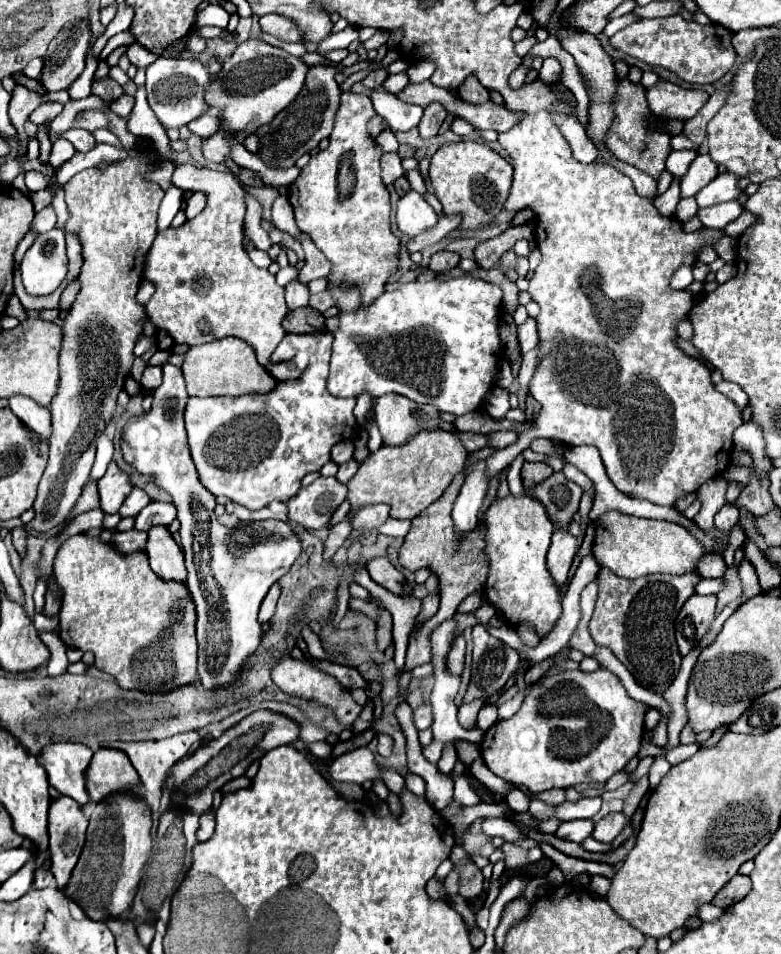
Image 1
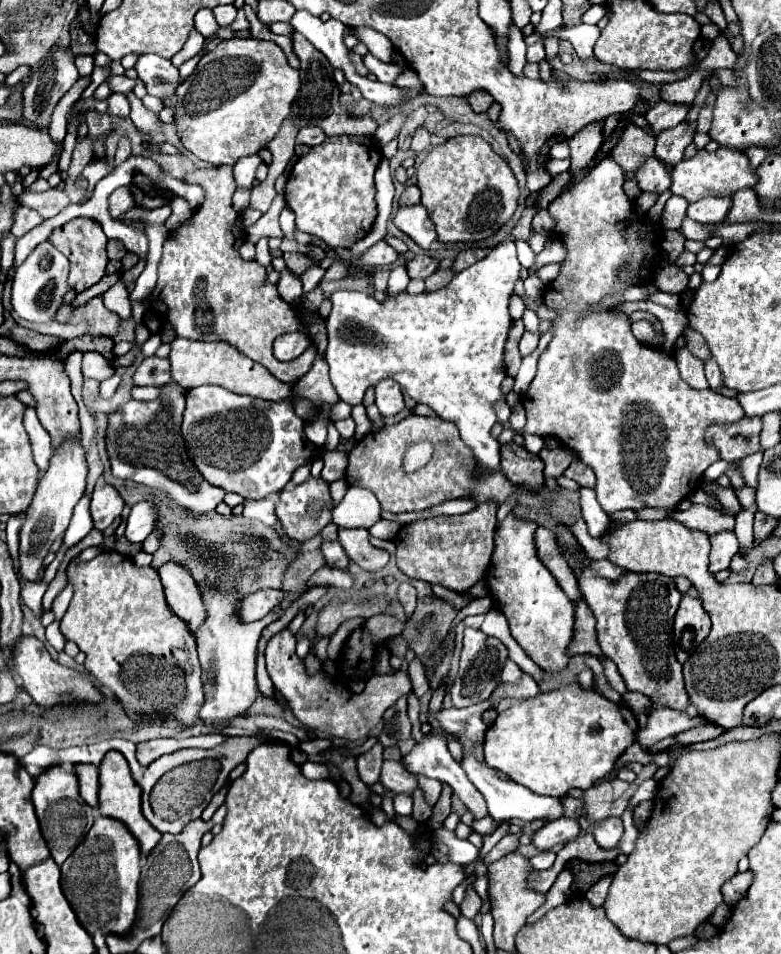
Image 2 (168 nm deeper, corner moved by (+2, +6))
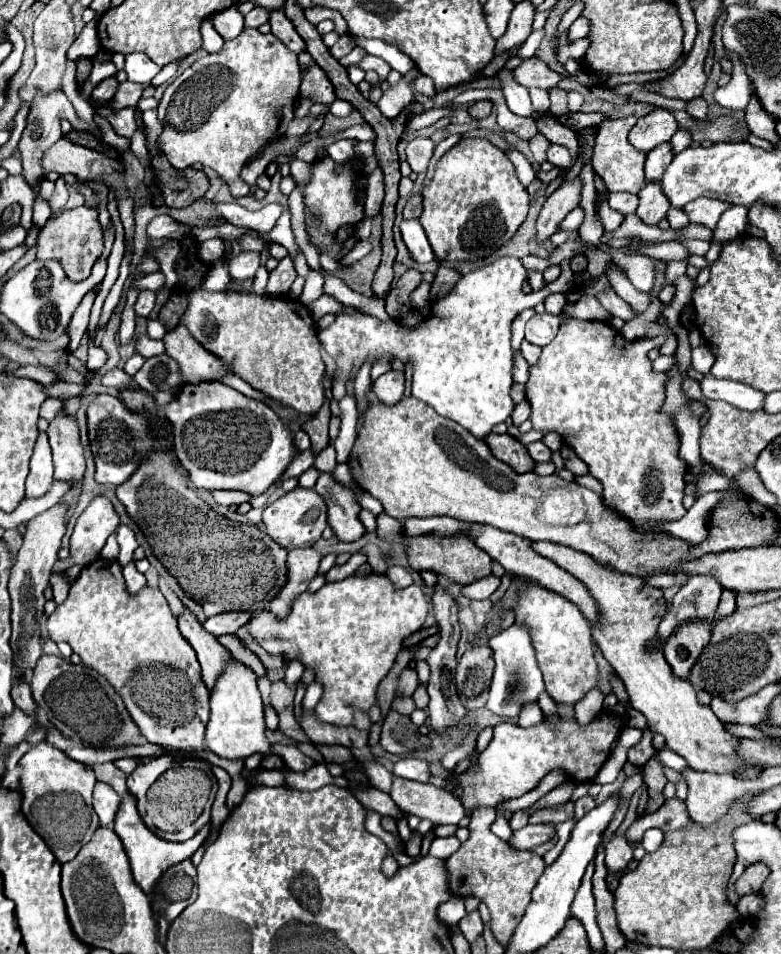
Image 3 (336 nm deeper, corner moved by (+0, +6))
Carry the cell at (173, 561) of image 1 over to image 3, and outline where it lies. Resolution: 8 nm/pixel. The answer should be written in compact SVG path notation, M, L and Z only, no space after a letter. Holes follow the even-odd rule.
M183 607L183 611L177 617L179 621L179 631L181 635L191 643L191 647L197 653L197 659L203 669L203 681L211 689L219 671L223 669L223 663L231 661L231 653L217 641L215 635L203 629L203 623L197 621L191 609Z

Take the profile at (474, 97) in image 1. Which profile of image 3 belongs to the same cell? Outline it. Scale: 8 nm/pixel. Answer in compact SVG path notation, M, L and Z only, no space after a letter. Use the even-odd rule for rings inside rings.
M489 99L475 101L475 103L469 107L469 115L471 115L473 119L485 119L491 111L493 111L493 103L491 103Z

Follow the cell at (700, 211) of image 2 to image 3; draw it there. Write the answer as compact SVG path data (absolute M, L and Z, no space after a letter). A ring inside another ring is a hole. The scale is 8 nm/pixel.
M703 197L703 199L695 199L691 203L687 203L683 209L687 211L691 223L701 223L701 225L707 225L711 229L715 229L719 217L723 215L723 211L727 211L731 207L731 203L723 203L719 199L709 199L709 197Z

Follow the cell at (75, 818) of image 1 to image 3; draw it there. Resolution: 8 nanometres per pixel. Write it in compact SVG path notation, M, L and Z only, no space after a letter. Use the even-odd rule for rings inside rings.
M39 743L31 747L19 763L23 767L21 809L27 821L43 837L59 863L71 861L99 827L99 817L95 815L91 805L91 793L97 781L93 769L85 763L73 761L61 749L49 743Z

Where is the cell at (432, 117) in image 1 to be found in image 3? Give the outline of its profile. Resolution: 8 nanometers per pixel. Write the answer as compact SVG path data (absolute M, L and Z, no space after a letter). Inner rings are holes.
M417 137L417 139L409 141L405 153L407 153L407 161L415 173L421 173L427 169L429 161L433 157L433 149L435 149L435 143L431 139Z

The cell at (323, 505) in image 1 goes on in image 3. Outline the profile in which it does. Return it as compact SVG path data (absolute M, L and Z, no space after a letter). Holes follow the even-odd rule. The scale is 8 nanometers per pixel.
M295 487L293 491L279 497L275 503L267 505L263 511L263 523L267 529L267 535L279 543L285 549L297 549L297 547L311 547L323 533L327 523L327 503L323 497L305 487Z

